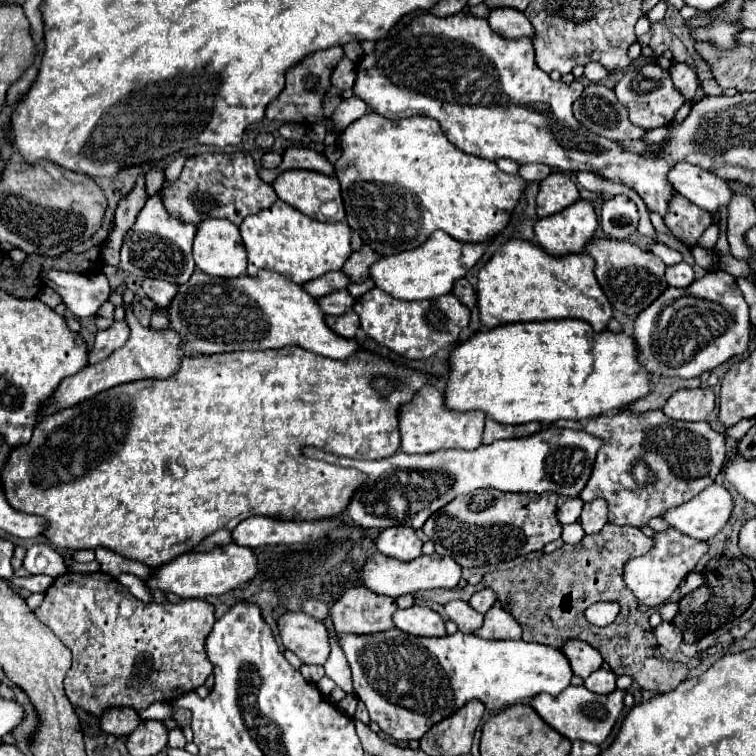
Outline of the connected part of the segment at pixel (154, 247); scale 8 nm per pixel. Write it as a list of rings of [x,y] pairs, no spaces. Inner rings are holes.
[[[156,193],[146,201],[142,211],[138,213],[134,227],[126,233],[124,245],[120,251],[120,265],[118,267],[104,265],[102,273],[112,275],[116,271],[128,271],[136,277],[154,277],[154,279],[164,279],[178,285],[186,283],[196,269],[192,259],[194,235],[196,235],[196,227],[168,215],[164,209],[164,203],[160,201],[160,193]]]

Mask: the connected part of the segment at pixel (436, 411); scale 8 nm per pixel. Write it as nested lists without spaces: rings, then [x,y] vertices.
[[[424,385],[410,403],[398,409],[400,449],[404,453],[434,453],[440,449],[476,449],[482,445],[482,411],[456,413],[444,409],[444,397],[434,385]]]

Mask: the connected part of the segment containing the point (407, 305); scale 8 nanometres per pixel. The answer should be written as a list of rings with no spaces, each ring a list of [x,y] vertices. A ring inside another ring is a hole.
[[[370,289],[354,303],[354,311],[360,317],[362,329],[380,345],[392,349],[406,359],[426,359],[438,349],[454,343],[470,321],[470,309],[462,305],[452,293],[424,299],[424,301],[400,301],[382,289]]]

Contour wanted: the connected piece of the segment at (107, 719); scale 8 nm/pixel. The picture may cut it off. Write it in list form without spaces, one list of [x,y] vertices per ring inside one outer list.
[[[120,707],[120,709],[108,709],[100,723],[102,723],[102,731],[108,735],[116,735],[116,737],[128,737],[138,725],[140,725],[140,715],[136,709],[132,707]]]

